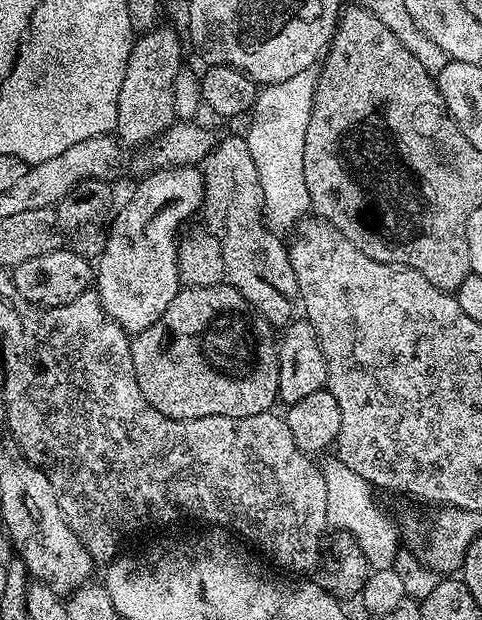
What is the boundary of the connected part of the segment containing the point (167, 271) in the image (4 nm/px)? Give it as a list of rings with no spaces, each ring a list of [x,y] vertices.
[[[200,166],[158,167],[146,175],[133,196],[116,208],[107,227],[105,248],[95,263],[95,290],[103,309],[130,333],[155,325],[163,317],[163,309],[182,290],[177,264],[181,223],[196,211],[198,214],[205,202],[205,177]]]

